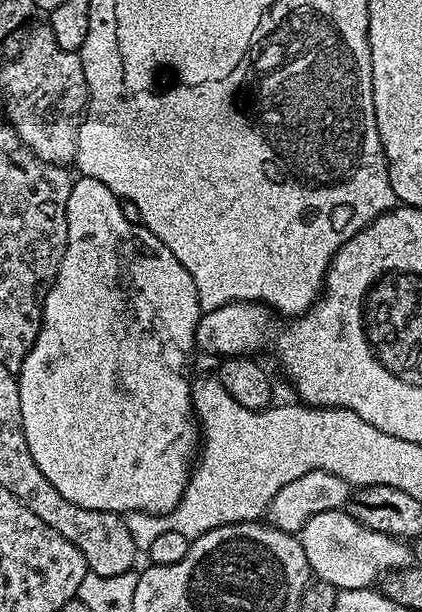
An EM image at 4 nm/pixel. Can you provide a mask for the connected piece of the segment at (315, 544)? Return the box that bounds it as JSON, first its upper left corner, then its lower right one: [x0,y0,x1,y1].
[298,510,381,590]

